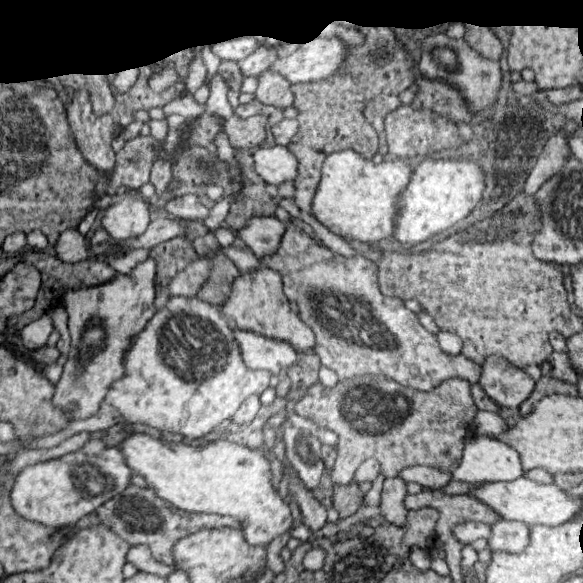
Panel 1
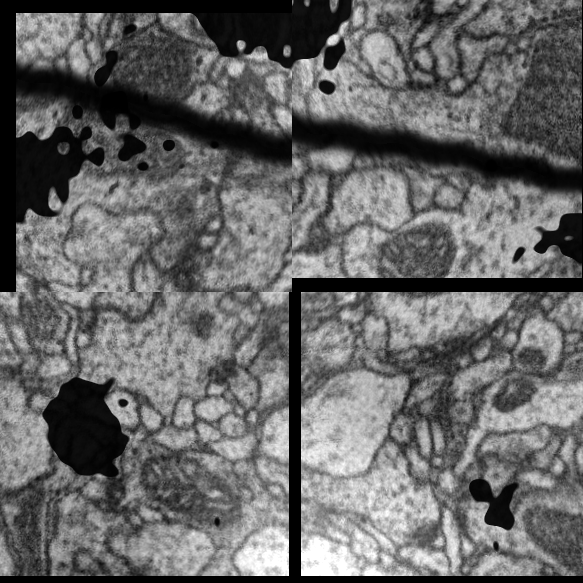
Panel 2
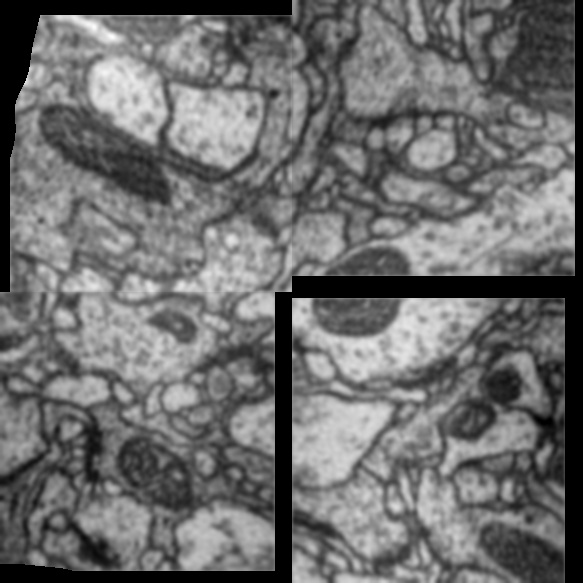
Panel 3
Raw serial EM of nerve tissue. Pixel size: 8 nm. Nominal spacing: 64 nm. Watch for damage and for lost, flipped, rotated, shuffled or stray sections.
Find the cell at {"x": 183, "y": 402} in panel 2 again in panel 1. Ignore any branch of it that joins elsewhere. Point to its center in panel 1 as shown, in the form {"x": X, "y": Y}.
{"x": 391, "y": 507}

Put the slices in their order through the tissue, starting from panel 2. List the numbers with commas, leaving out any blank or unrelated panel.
2, 3, 1

